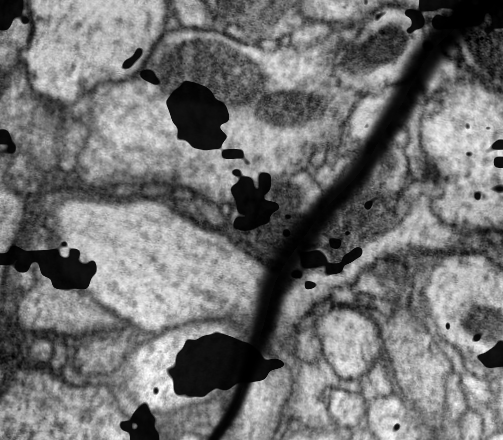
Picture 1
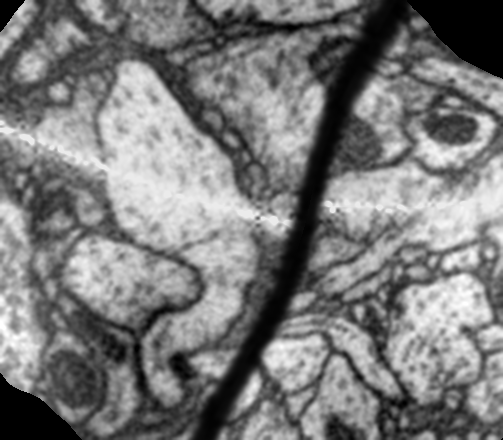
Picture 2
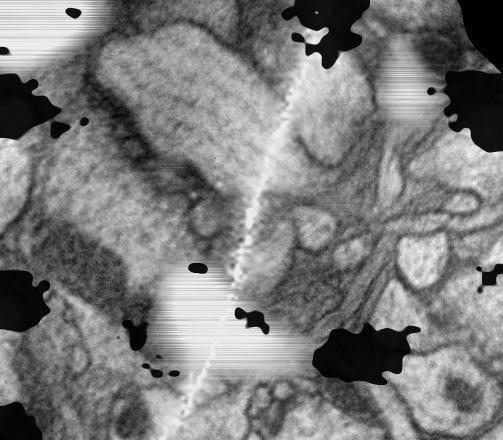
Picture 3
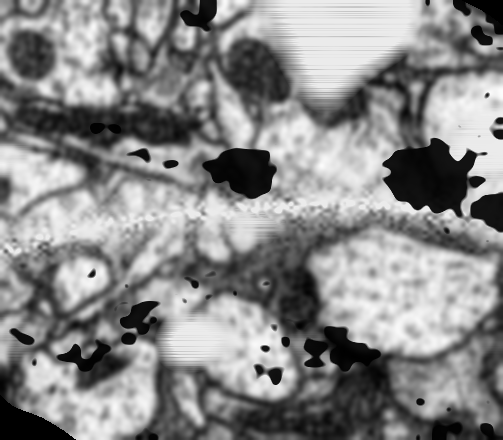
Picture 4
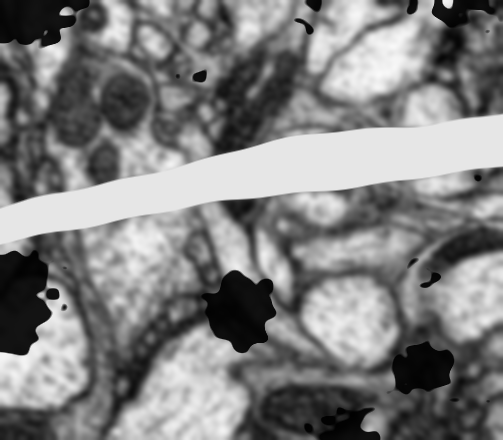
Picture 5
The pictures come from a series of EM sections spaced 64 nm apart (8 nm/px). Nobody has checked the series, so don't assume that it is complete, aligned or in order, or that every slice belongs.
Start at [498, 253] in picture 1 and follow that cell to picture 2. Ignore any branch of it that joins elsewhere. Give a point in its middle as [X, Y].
[388, 426]

